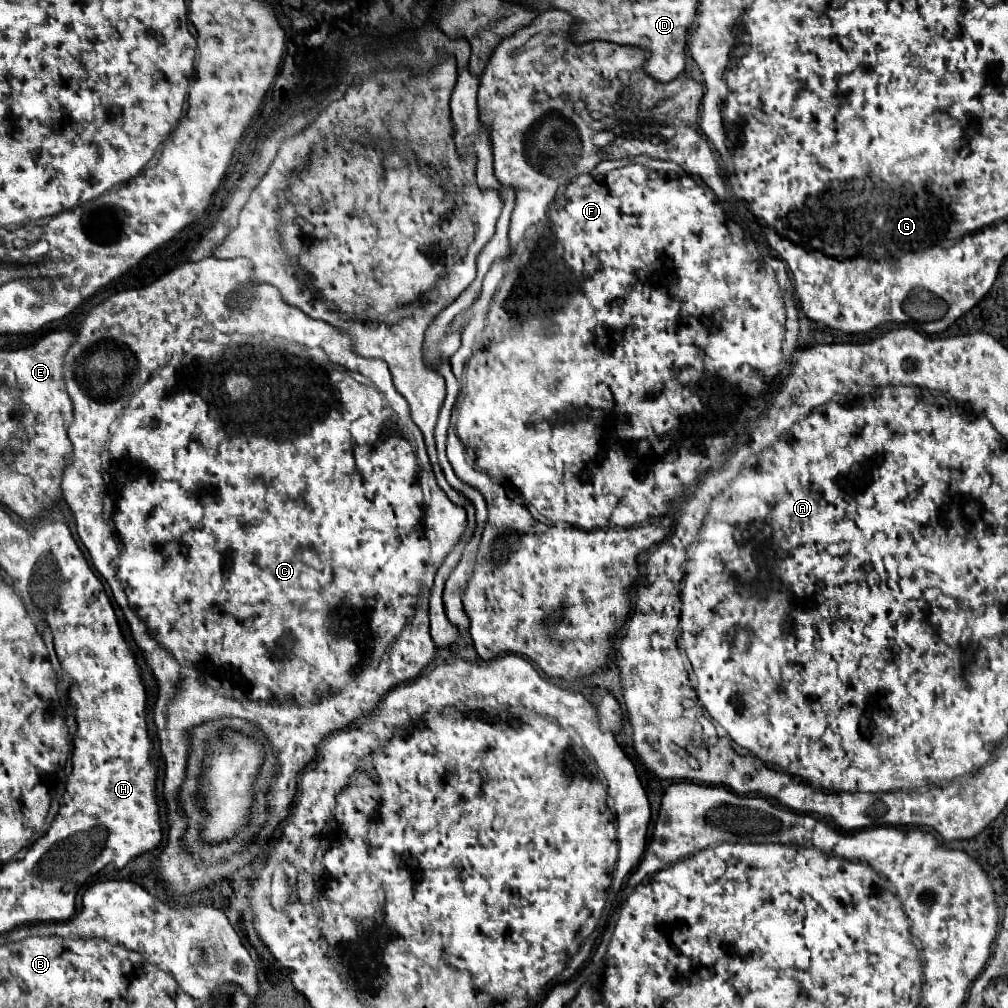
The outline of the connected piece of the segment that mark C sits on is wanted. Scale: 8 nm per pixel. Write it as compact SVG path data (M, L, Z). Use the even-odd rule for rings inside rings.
M203 258L199 262L180 264L142 288L117 292L105 302L101 302L99 306L95 306L89 312L89 316L83 320L77 332L75 344L65 354L65 366L63 366L65 368L63 380L65 380L67 394L73 400L75 418L69 426L69 440L73 442L73 462L63 472L61 490L69 508L75 514L77 534L81 542L89 550L95 568L109 582L113 598L123 608L123 614L129 622L135 643L143 650L145 660L151 666L153 676L157 678L157 684L159 684L159 700L155 704L155 724L157 724L161 754L165 758L163 794L167 800L169 840L157 866L167 890L177 896L189 894L213 882L219 882L233 868L239 868L239 864L243 864L241 854L237 856L233 854L219 864L205 864L197 856L187 852L183 844L179 844L179 840L183 840L187 820L183 820L183 812L179 812L179 796L175 796L175 792L179 792L179 784L183 784L183 776L187 772L187 752L191 752L191 740L187 740L187 728L205 724L207 720L239 716L263 730L279 760L279 768L267 792L267 804L269 804L271 816L263 826L263 830L267 830L265 836L269 836L279 826L279 822L289 814L289 806L295 796L297 776L303 770L303 766L315 758L317 744L321 742L321 738L335 730L345 728L355 718L371 712L375 708L373 704L377 704L377 700L385 692L399 686L401 682L417 678L421 670L433 660L437 648L435 648L435 642L431 642L428 597L443 558L451 552L451 548L461 538L467 526L467 512L463 510L463 506L453 504L435 482L429 456L425 450L423 434L409 416L407 400L403 400L403 396L395 392L387 364L383 360L357 356L347 334L339 332L337 328L325 322L309 318L295 306L289 306L287 302L283 302L277 288L267 284L251 284L249 280L251 280L251 264L245 258L233 258L233 260ZM101 462L102 465L111 462L113 466L113 476L115 476L115 492L113 492L115 498L113 499L107 492L110 484L104 480L107 476L103 476L108 475L110 468L101 468ZM179 666L183 666L183 670L193 668L195 672L199 672L201 682L181 680ZM203 684L221 684L221 688L203 688Z

